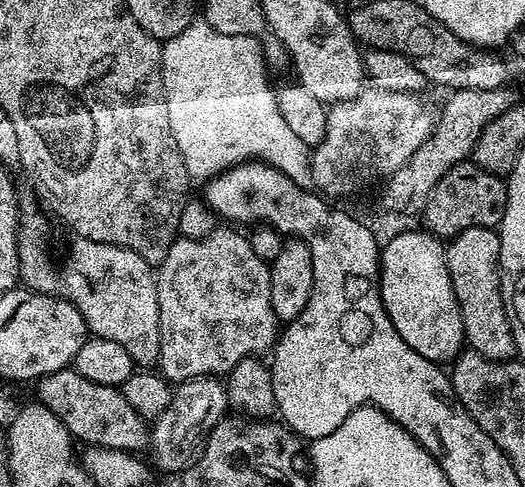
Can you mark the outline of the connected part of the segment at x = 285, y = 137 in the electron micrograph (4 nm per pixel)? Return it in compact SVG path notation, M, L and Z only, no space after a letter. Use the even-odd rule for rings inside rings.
M195 19L192 20L189 27L185 27L176 37L170 37L168 41L162 42L163 90L165 91L165 99L169 107L169 127L173 127L173 139L177 139L177 147L181 151L181 159L185 159L187 174L196 182L206 182L208 179L226 172L227 169L235 168L237 165L261 161L264 165L271 165L277 171L281 171L293 183L297 183L299 188L311 189L312 150L305 143L301 143L301 139L297 139L297 135L293 135L293 130L287 126L285 119L281 119L281 111L275 98L276 90L273 88L273 85L271 89L270 83L267 82L267 69L263 66L263 53L259 50L259 41L260 38L258 36L249 34L221 34L219 31L215 31L213 27L207 25L203 19Z

